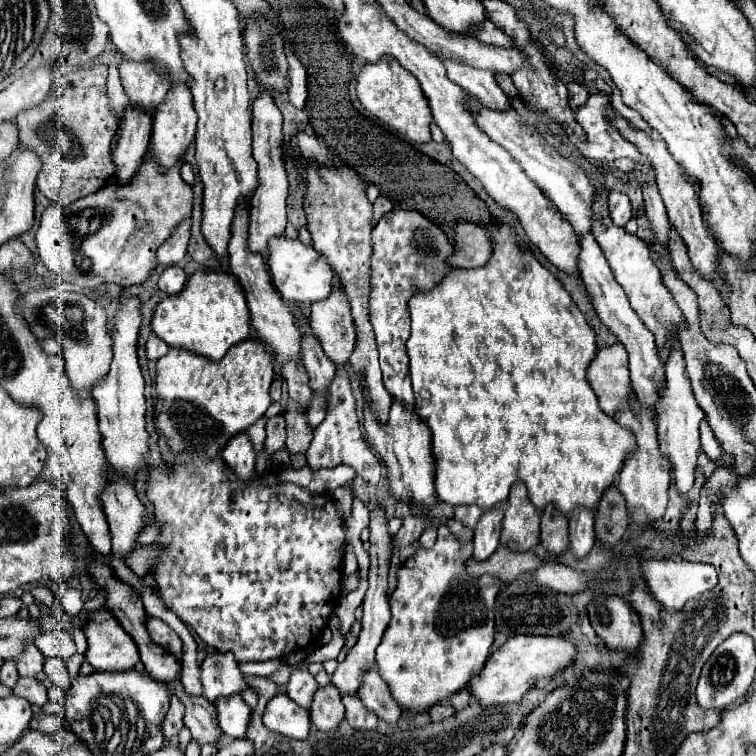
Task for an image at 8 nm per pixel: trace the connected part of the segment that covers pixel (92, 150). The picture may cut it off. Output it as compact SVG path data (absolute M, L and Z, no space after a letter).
M106 64L64 74L52 84L48 98L16 118L20 144L36 150L42 160L38 190L58 206L70 206L76 198L96 192L114 172L110 144L118 120L108 102L106 78Z

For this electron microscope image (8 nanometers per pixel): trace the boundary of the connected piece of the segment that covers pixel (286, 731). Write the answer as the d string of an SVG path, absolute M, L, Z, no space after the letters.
M280 692L266 704L262 722L272 732L304 740L310 730L310 712Z

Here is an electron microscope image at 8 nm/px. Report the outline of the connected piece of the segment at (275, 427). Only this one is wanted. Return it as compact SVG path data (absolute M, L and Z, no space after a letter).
M282 414L274 416L268 420L266 424L266 452L268 456L272 456L278 450L286 448L286 420L282 418Z

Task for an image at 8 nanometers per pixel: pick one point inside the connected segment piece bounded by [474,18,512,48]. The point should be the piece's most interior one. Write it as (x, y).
(487, 32)

